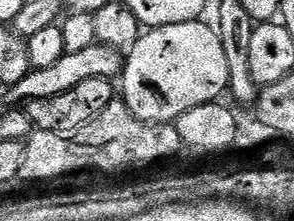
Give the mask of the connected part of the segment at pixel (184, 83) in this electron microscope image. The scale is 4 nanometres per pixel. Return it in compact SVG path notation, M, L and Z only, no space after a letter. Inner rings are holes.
M193 20L176 26L160 26L143 31L138 41L125 53L120 73L120 98L146 124L174 124L188 110L213 104L221 92L229 89L228 61L224 56L221 39L206 22Z

